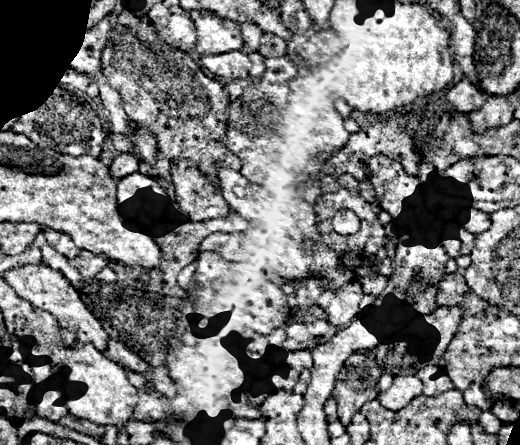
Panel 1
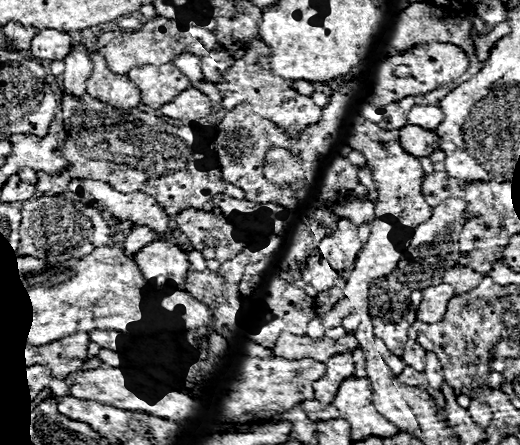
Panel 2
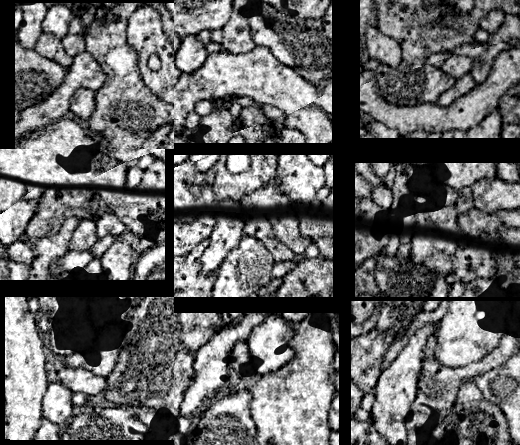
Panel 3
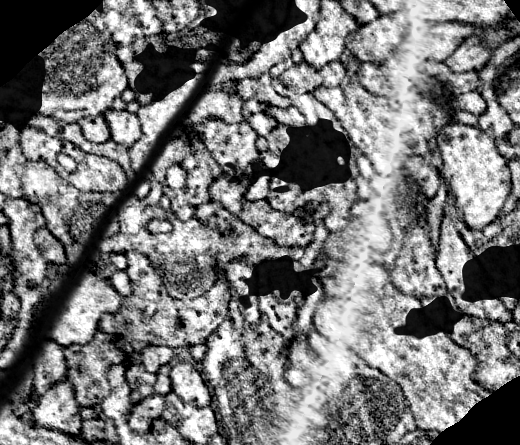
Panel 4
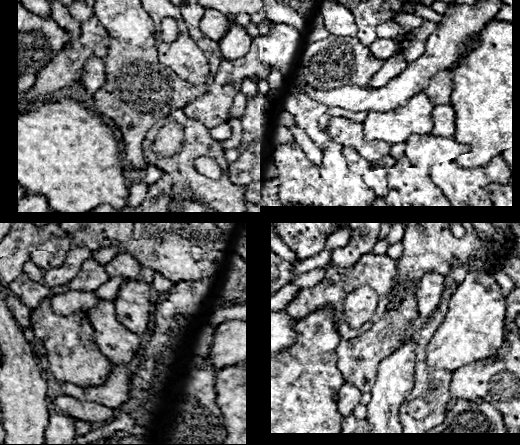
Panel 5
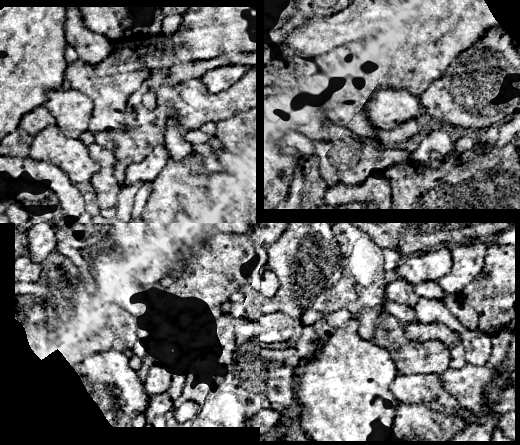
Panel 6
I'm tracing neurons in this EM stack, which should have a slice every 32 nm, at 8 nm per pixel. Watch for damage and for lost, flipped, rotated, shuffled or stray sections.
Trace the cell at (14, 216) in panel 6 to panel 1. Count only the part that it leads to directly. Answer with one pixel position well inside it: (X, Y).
(358, 431)

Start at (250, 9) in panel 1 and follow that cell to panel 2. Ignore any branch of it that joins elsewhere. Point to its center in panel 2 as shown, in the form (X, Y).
(159, 40)

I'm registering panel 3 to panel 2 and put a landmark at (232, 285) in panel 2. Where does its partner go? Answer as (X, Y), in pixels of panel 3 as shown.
(295, 258)

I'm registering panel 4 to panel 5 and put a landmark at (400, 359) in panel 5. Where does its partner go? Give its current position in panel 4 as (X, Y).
(447, 249)

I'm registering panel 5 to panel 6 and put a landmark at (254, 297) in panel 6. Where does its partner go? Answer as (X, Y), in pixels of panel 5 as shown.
(206, 122)

